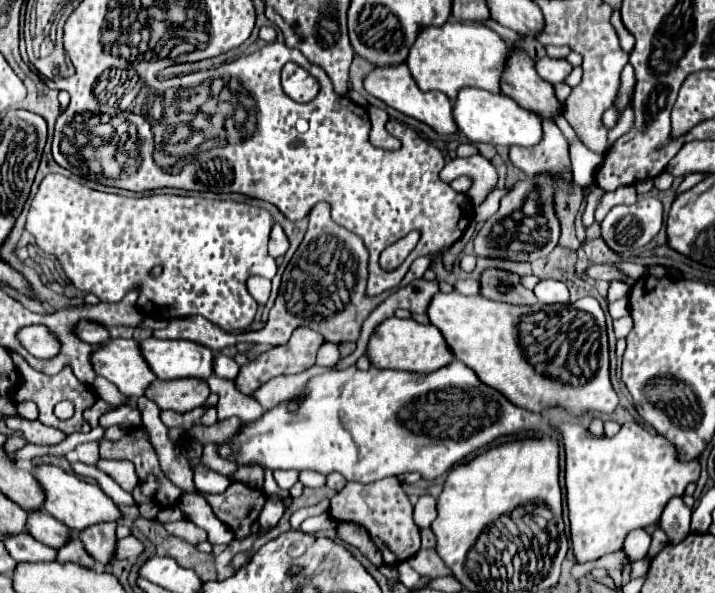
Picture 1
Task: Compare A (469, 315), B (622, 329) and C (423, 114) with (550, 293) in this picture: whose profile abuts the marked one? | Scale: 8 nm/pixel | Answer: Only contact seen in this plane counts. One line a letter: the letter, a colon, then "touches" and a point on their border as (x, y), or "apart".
A: touches (552, 303)
B: apart
C: apart

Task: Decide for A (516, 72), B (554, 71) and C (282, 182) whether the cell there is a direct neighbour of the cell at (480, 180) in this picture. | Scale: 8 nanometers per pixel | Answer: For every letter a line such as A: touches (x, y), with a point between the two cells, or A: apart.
A: apart
B: apart
C: touches (439, 174)

